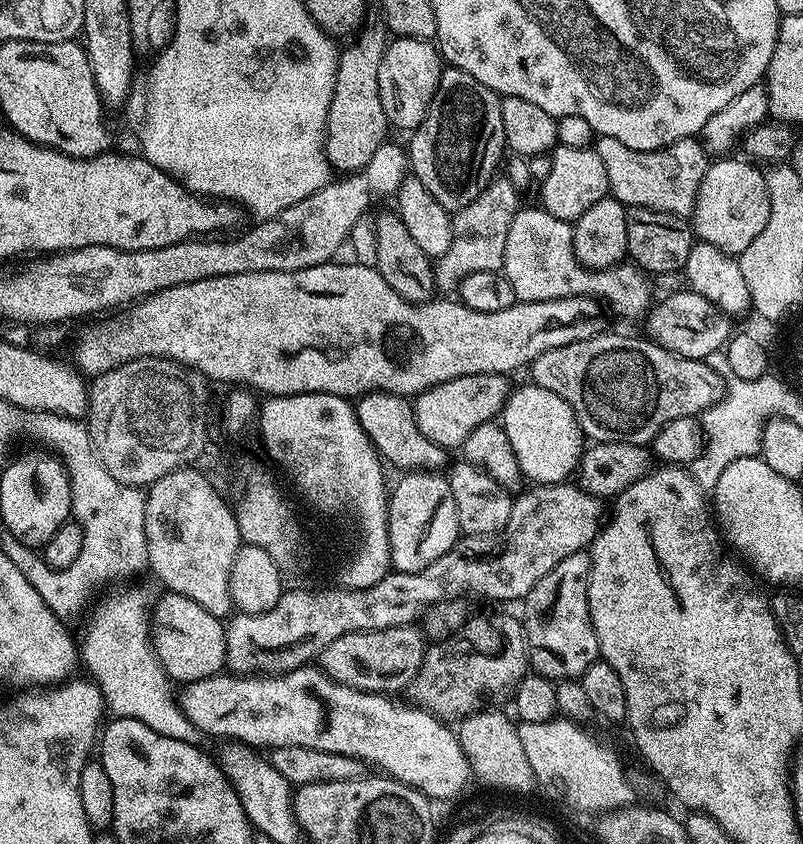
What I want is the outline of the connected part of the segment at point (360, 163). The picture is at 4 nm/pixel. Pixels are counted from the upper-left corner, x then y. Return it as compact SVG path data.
M361 31L356 39L353 39L348 49L339 53L340 61L334 78L334 98L330 102L328 111L328 131L324 137L324 153L328 156L328 162L333 169L344 174L355 173L365 166L374 157L374 152L385 144L390 125L386 118L386 110L382 110L382 98L378 94L378 66L382 62L382 54L386 47L385 33Z

